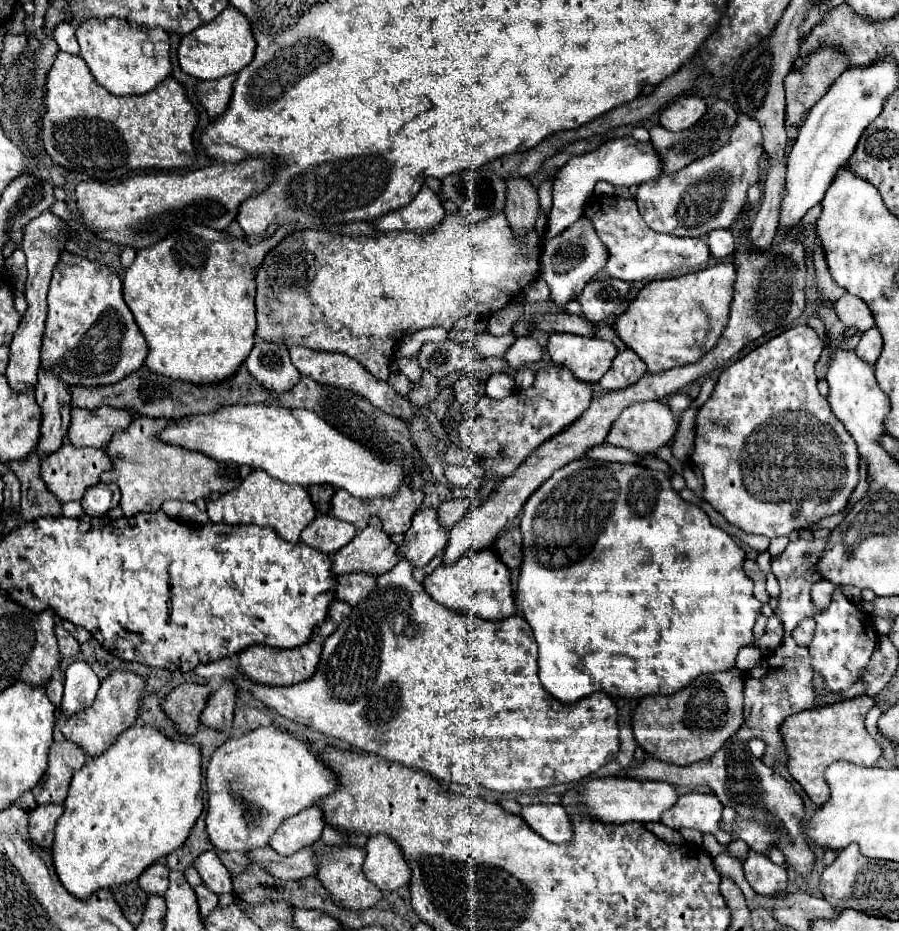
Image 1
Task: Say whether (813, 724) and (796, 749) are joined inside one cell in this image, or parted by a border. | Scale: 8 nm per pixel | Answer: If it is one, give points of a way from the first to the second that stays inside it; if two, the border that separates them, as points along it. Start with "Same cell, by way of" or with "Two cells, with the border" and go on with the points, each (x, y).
Same cell, by way of (809, 745)

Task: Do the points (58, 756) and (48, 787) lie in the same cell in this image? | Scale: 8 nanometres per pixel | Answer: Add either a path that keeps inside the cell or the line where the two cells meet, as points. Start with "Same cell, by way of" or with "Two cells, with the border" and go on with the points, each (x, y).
Same cell, by way of (57, 783)

